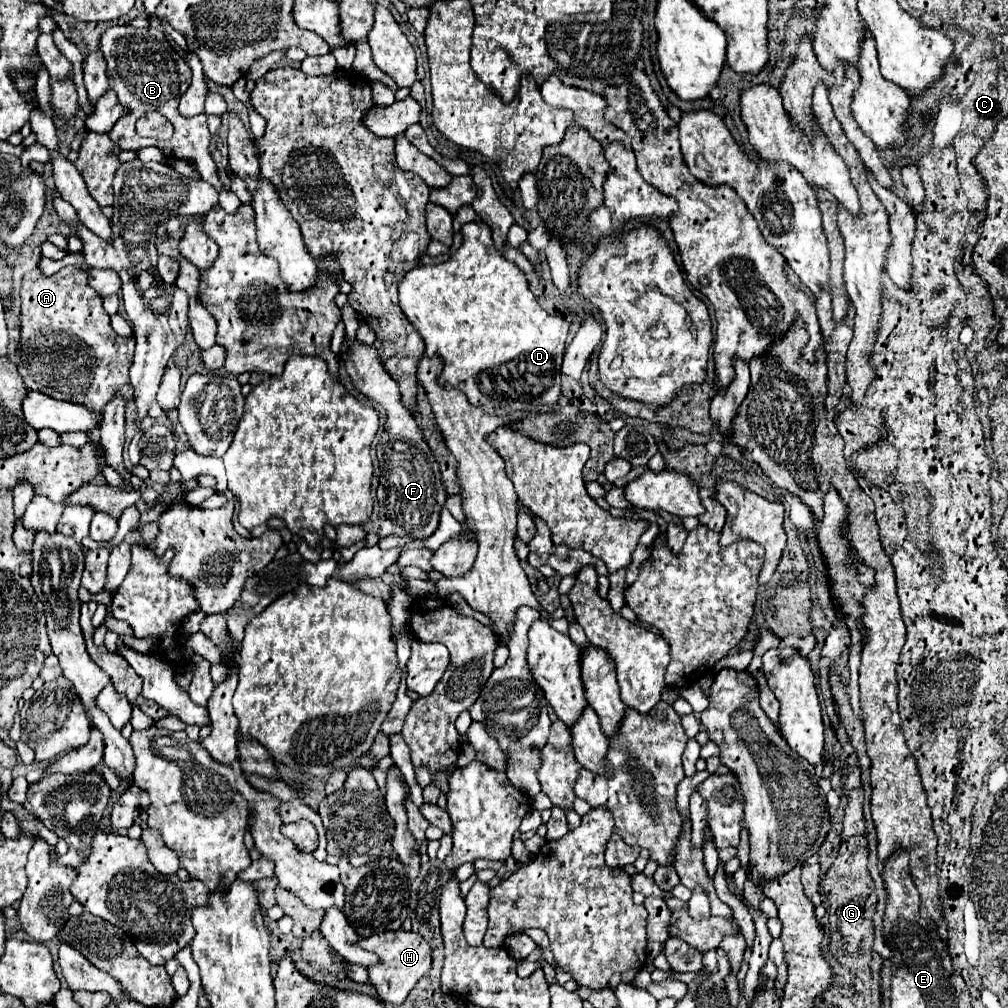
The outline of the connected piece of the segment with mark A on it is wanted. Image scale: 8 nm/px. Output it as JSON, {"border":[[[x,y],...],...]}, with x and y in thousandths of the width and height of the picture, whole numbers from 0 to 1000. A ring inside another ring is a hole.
{"border":[[[67,263],[63,265],[62,269],[58,269],[56,273],[52,275],[46,275],[42,273],[38,267],[26,271],[22,275],[22,285],[20,285],[20,297],[22,297],[22,303],[20,303],[20,340],[18,340],[18,370],[24,378],[24,382],[30,386],[30,388],[40,388],[44,392],[50,392],[54,396],[62,396],[62,398],[75,398],[75,400],[81,400],[81,402],[87,402],[87,406],[95,406],[97,410],[103,406],[103,402],[115,392],[115,390],[121,390],[125,392],[125,396],[131,394],[131,380],[129,380],[129,374],[127,374],[127,366],[131,362],[131,350],[133,350],[133,342],[135,342],[135,336],[133,334],[121,334],[117,332],[111,322],[109,322],[109,314],[107,311],[103,309],[101,305],[101,295],[87,283],[85,279],[85,271],[73,263]]]}

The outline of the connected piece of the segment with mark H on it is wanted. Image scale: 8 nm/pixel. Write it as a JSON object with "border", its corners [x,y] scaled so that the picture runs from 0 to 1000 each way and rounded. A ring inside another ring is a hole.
{"border":[[[383,924],[383,926],[377,926],[377,928],[367,928],[367,930],[355,932],[353,934],[353,939],[359,939],[363,943],[369,943],[371,947],[377,949],[377,955],[365,959],[365,973],[373,981],[375,991],[379,995],[399,997],[401,991],[405,989],[405,985],[417,973],[417,969],[427,963],[427,955],[429,955],[427,938],[415,926]]]}

